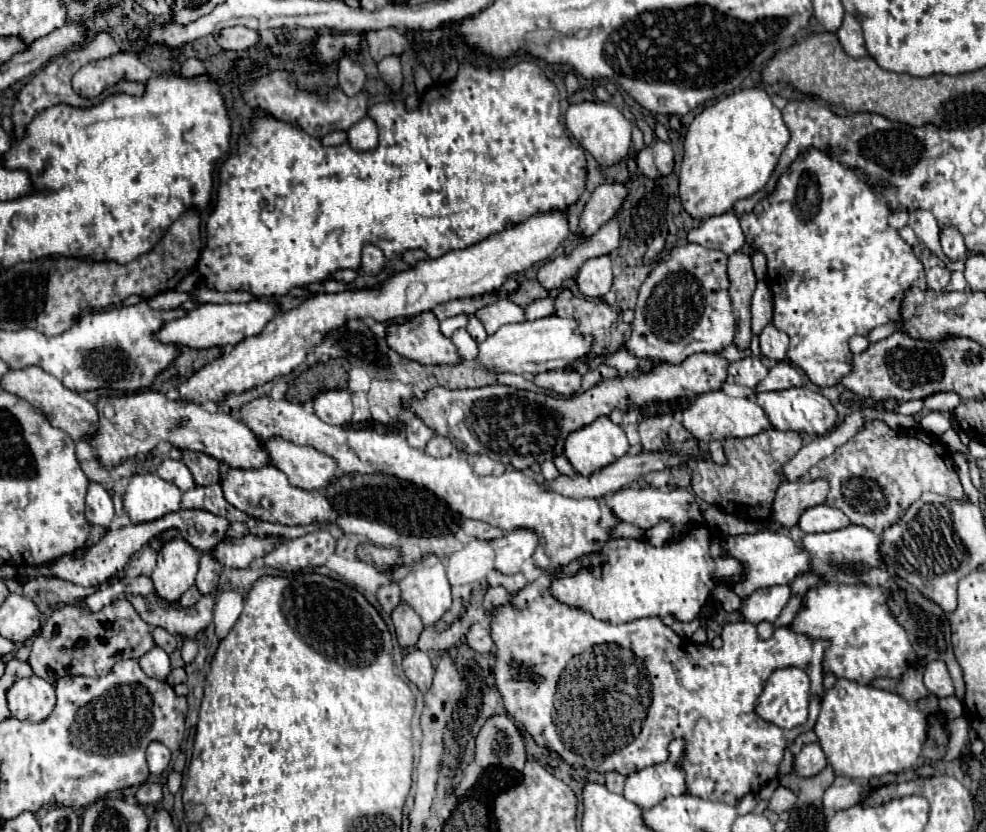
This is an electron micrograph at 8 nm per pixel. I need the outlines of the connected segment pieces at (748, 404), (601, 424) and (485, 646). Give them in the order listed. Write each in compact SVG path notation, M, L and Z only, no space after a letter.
M710 391L702 393L690 407L684 409L682 413L684 421L682 425L700 441L724 441L728 437L752 437L758 435L760 431L770 427L770 421L764 413L764 409L750 401L750 399L736 399L728 397L724 391Z
M598 417L594 423L570 433L564 453L576 473L588 477L602 465L612 465L630 449L626 433L608 417Z
M474 623L466 633L466 643L478 653L490 653L494 649L490 631L484 623Z

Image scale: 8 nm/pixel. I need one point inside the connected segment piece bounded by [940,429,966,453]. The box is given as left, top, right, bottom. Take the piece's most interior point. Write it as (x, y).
(950, 438)

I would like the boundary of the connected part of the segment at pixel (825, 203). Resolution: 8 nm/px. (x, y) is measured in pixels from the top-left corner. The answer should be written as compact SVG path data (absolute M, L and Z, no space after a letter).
M810 147L800 153L786 173L782 173L776 189L750 213L740 217L746 241L766 255L766 285L774 299L772 325L790 337L788 361L800 367L818 387L834 387L852 371L854 355L848 347L850 337L868 337L874 327L898 317L904 293L912 287L922 291L928 289L920 257L898 231L888 225L888 215L888 205L870 189L870 185L860 181L852 169Z

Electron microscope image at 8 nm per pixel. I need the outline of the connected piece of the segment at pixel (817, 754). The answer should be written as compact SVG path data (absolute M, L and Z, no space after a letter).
M818 743L804 745L802 751L794 759L794 771L800 777L812 777L812 775L820 773L824 767L826 767L826 757Z

